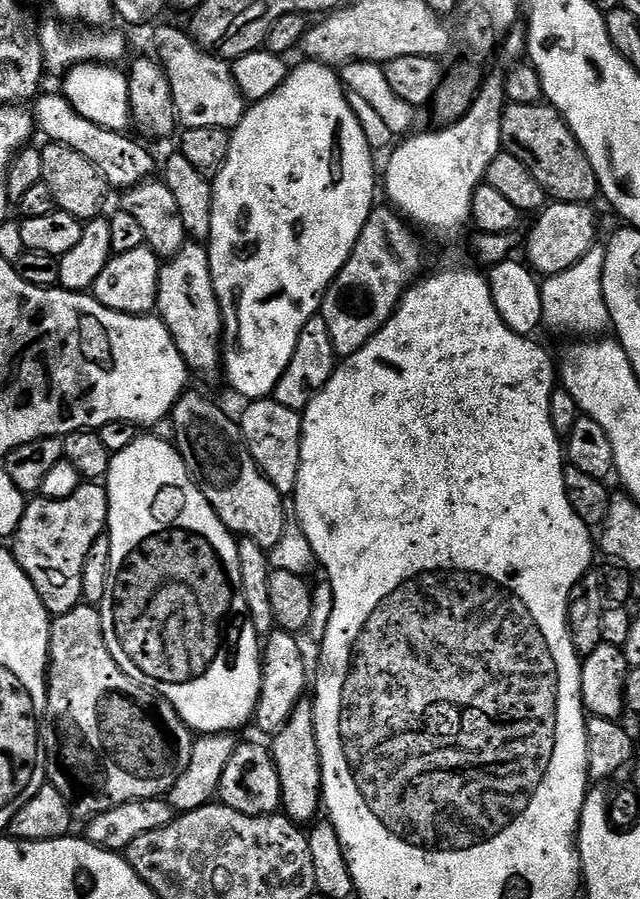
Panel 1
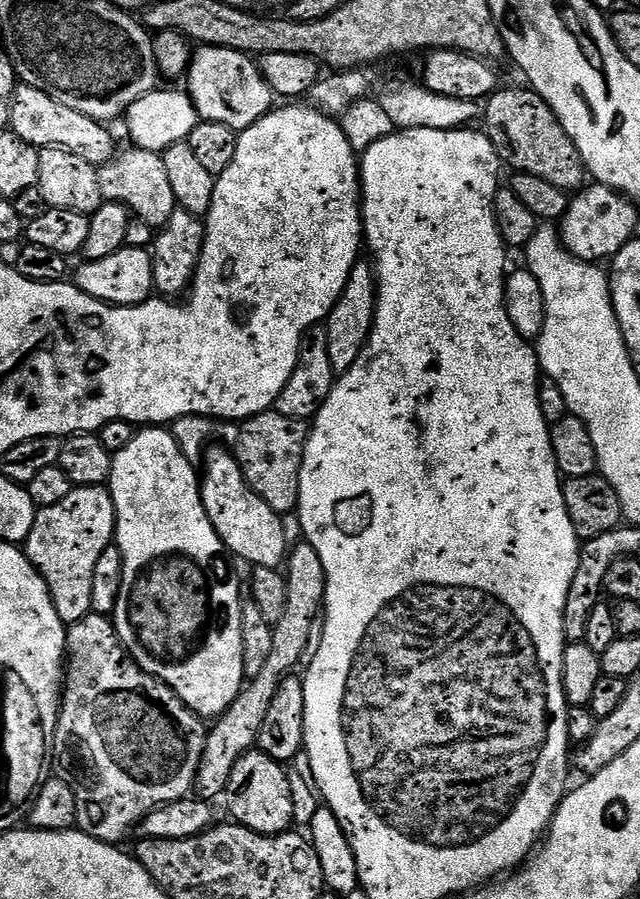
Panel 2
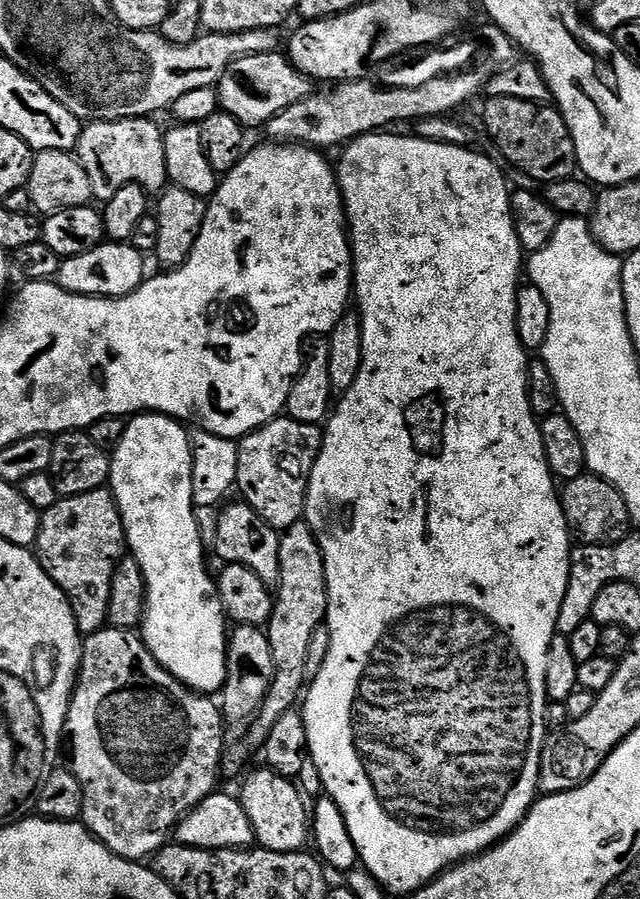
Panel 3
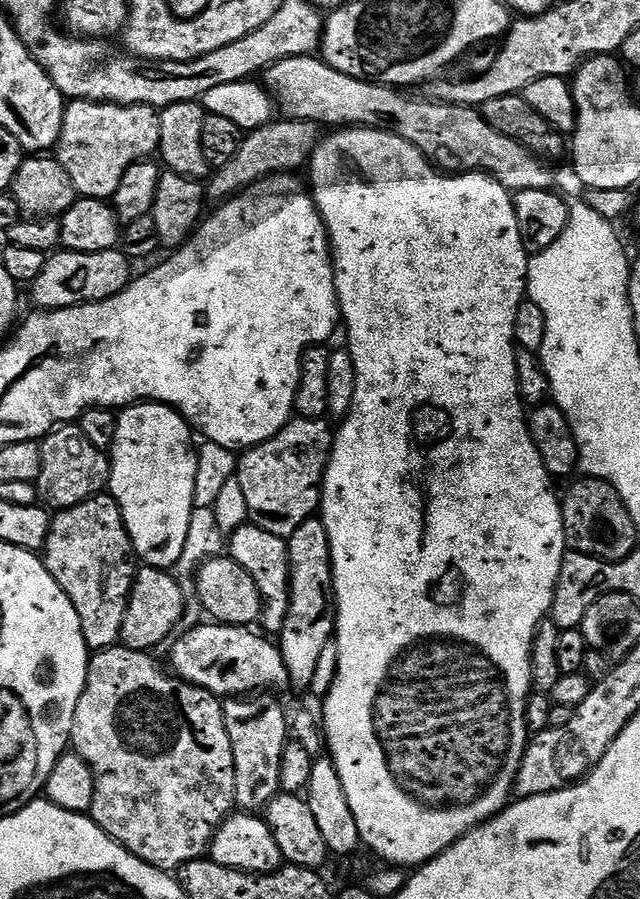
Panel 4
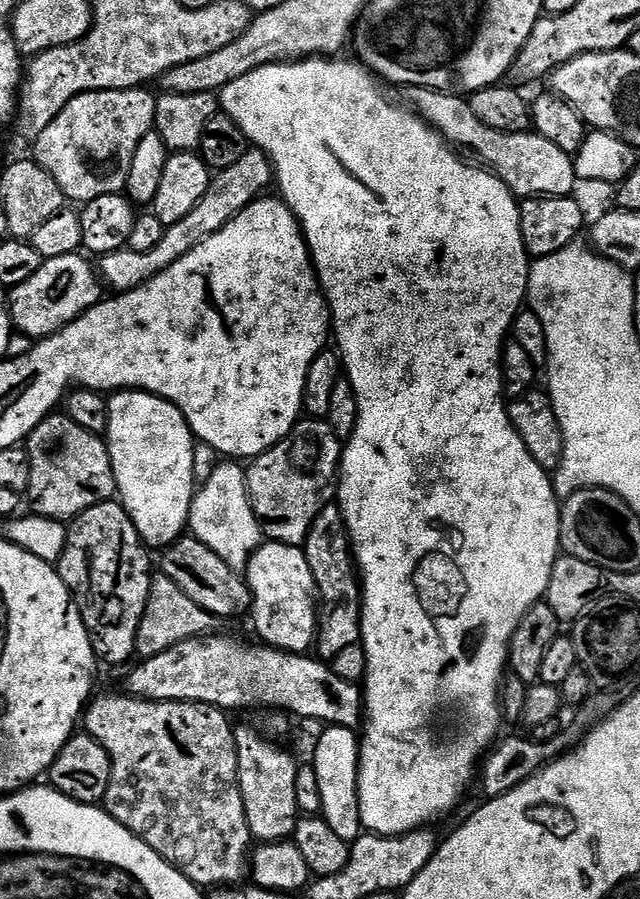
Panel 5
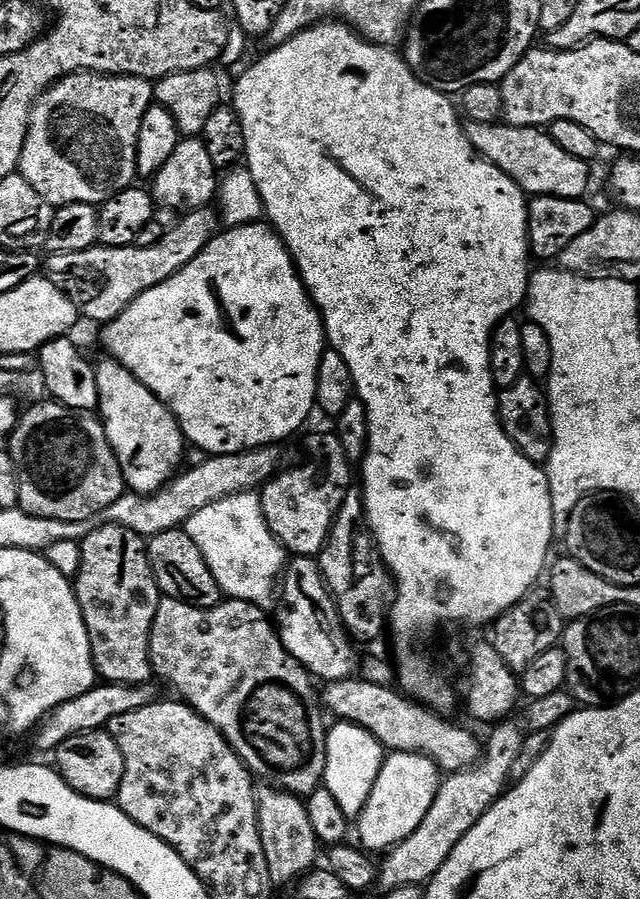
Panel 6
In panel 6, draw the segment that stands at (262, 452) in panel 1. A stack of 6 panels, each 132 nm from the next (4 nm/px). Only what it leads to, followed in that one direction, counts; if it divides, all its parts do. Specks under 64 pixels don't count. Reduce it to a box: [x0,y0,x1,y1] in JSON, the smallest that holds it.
[259,430,354,558]

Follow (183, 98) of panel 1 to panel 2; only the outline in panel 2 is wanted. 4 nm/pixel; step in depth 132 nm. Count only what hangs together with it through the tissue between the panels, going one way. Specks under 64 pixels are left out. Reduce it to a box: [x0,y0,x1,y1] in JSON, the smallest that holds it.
[186,47,274,134]

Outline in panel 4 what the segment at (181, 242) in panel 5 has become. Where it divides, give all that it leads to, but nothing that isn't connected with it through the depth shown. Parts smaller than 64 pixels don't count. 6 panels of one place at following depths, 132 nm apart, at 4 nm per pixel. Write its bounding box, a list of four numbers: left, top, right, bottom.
[206,118,322,202]

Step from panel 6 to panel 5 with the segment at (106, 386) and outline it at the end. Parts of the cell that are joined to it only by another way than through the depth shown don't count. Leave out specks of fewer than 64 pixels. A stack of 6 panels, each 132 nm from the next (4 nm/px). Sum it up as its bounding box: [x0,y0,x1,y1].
[106,390,198,550]

